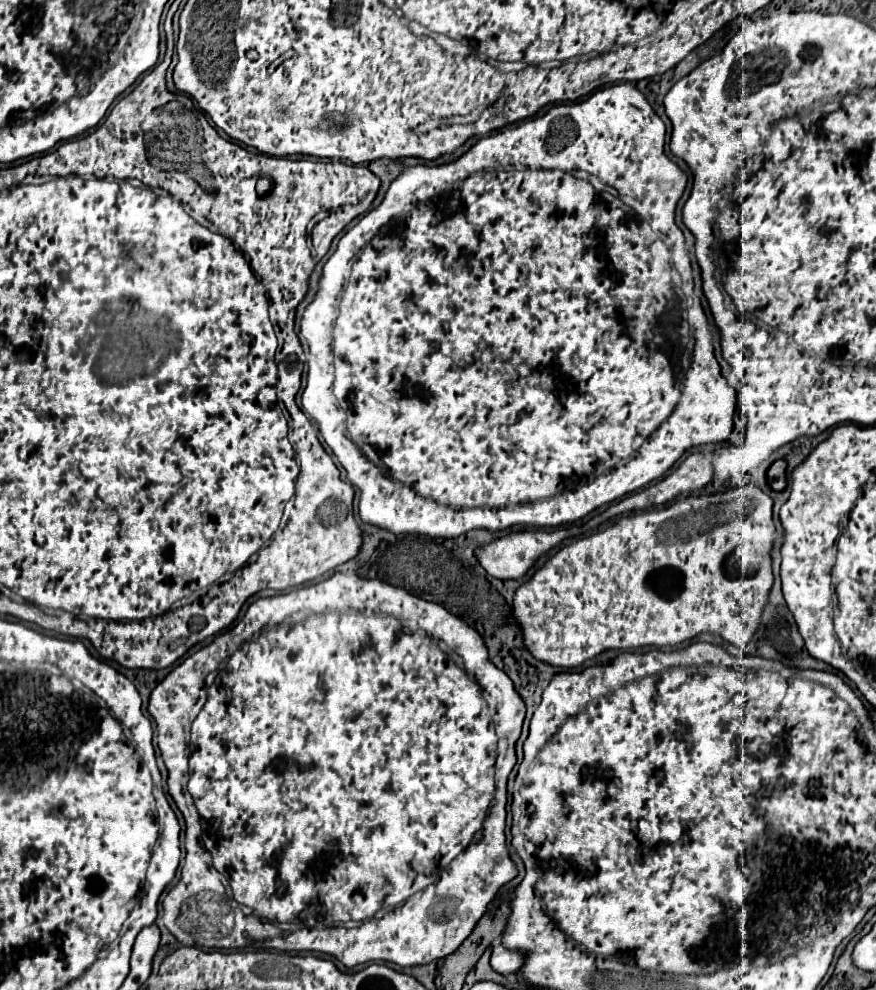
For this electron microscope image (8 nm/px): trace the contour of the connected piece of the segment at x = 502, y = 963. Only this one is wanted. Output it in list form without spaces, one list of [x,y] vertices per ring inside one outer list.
[[[498,942],[494,944],[490,964],[498,974],[516,974],[522,970],[524,960],[526,960],[524,950],[508,950]]]

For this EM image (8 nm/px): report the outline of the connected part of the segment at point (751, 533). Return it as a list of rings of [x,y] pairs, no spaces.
[[[746,482],[740,488],[730,490],[730,492],[684,496],[684,498],[666,505],[666,508],[662,508],[662,510],[646,510],[646,512],[640,512],[640,514],[630,513],[619,516],[616,522],[612,522],[608,528],[598,530],[598,532],[594,532],[586,538],[574,540],[568,546],[560,548],[554,556],[550,556],[544,562],[542,568],[538,568],[528,578],[528,582],[524,582],[514,592],[512,618],[514,618],[516,626],[520,628],[524,650],[528,650],[538,662],[544,662],[544,664],[550,664],[550,666],[556,666],[556,668],[580,668],[586,660],[594,660],[596,656],[600,656],[606,650],[626,650],[628,652],[628,650],[640,650],[644,646],[660,646],[660,648],[676,646],[676,644],[682,644],[684,640],[690,640],[690,638],[704,634],[704,632],[718,634],[718,636],[722,636],[722,640],[726,644],[734,646],[736,650],[744,650],[750,644],[752,636],[756,634],[756,630],[760,626],[760,618],[762,618],[762,612],[768,604],[770,588],[774,584],[774,574],[772,574],[774,538],[776,538],[776,526],[774,526],[774,520],[772,520],[772,498],[752,482]]]

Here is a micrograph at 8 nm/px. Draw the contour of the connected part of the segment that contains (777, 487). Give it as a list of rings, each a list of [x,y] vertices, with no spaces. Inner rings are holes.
[[[776,460],[768,470],[768,484],[774,492],[780,492],[786,488],[786,460]]]

